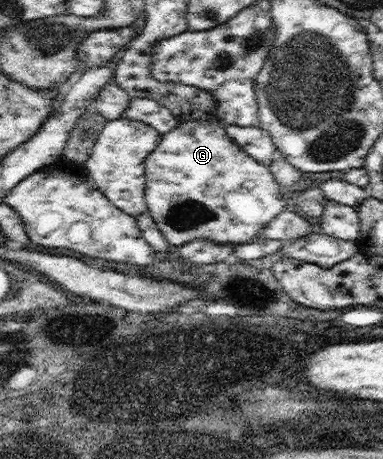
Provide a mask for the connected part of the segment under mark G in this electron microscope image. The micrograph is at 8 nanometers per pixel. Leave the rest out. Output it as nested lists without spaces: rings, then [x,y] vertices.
[[[217,117],[208,120],[191,121],[179,119],[177,125],[175,125],[171,131],[162,134],[161,141],[157,144],[157,147],[155,147],[150,155],[147,155],[144,174],[146,179],[144,198],[149,215],[154,219],[154,222],[161,230],[164,238],[174,249],[197,238],[208,239],[215,243],[230,243],[234,245],[247,243],[249,239],[257,239],[259,238],[261,230],[267,227],[267,224],[271,223],[271,221],[283,211],[283,207],[285,207],[286,204],[285,194],[281,190],[280,185],[275,181],[274,175],[269,171],[269,166],[259,163],[259,161],[247,155],[247,152],[243,151],[243,149],[227,135],[225,124]]]

